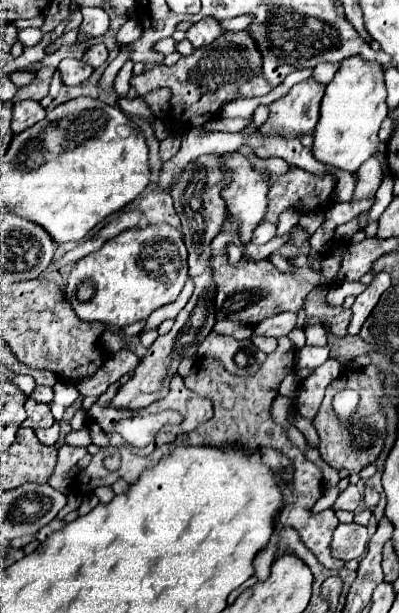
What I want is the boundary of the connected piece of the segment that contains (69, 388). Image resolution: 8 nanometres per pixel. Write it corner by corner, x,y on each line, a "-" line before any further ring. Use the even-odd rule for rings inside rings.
57,381
57,383
53,385
53,391
55,391
55,399
53,399
53,403
51,403
51,411
53,411
53,415
55,415
55,421
59,423
59,421
63,419
63,411
65,411
73,401
77,401
79,391
75,389
75,385
67,385
67,383
61,383
61,381

